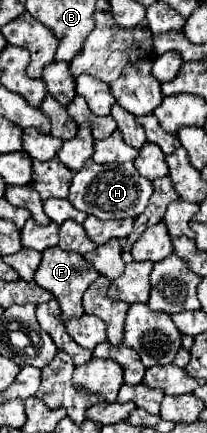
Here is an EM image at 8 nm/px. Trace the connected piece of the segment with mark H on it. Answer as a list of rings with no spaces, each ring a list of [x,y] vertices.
[[[89,158],[85,168],[75,172],[73,176],[69,200],[77,210],[93,214],[99,220],[113,220],[113,218],[137,218],[145,210],[151,194],[153,194],[151,180],[143,178],[133,166],[133,162],[97,164]]]

